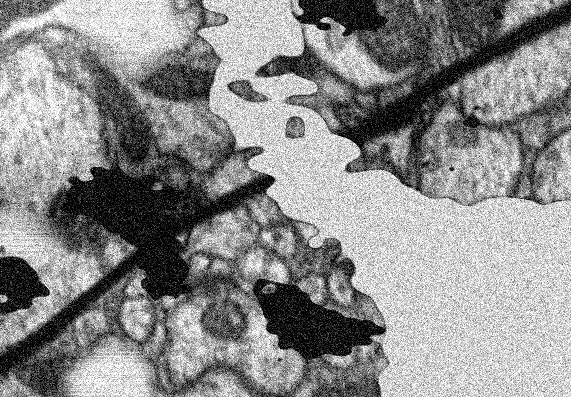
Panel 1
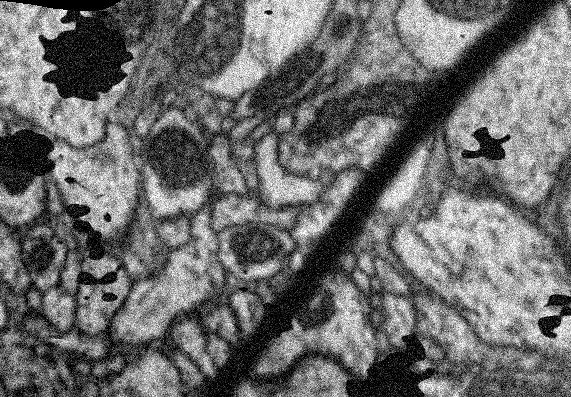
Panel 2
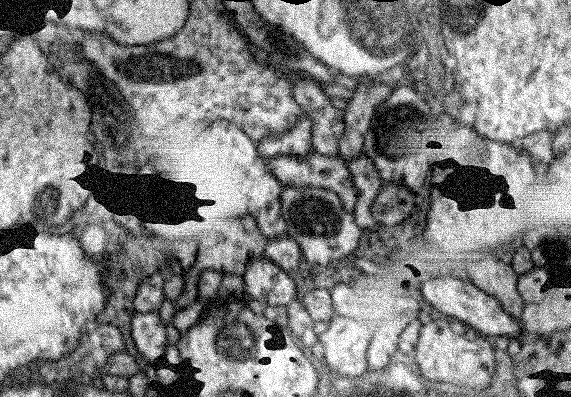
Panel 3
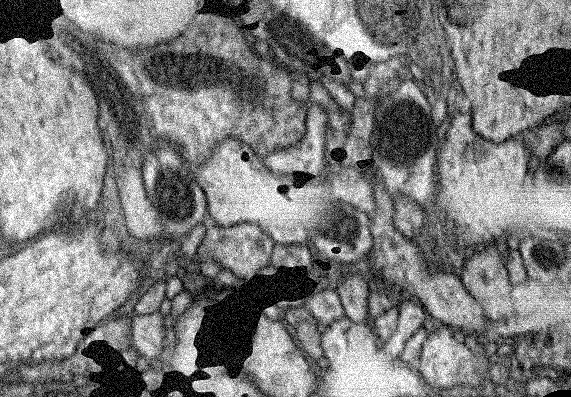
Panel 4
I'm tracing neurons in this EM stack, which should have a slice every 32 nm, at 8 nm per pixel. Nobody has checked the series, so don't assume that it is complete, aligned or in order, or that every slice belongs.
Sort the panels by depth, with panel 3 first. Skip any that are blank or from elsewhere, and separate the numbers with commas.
3, 1, 4, 2

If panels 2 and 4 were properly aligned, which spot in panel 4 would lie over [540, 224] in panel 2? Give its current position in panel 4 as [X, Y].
[7, 254]

